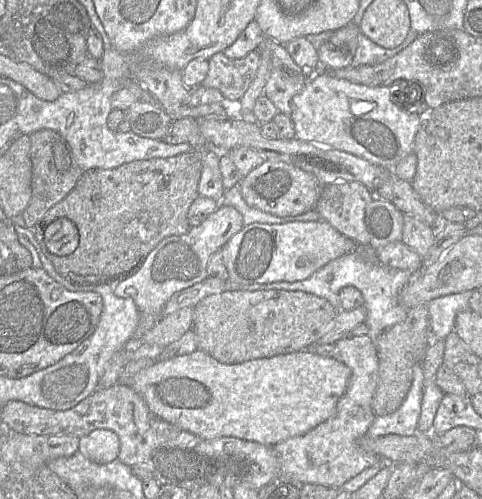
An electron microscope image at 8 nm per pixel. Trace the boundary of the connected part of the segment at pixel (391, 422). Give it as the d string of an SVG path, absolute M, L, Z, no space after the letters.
M416 364L410 390L401 406L388 415L376 415L367 436L378 438L390 434L412 436L418 432L424 396L424 376L421 364Z

